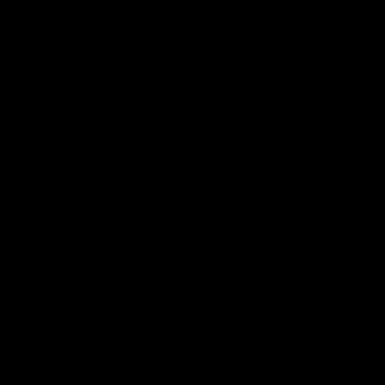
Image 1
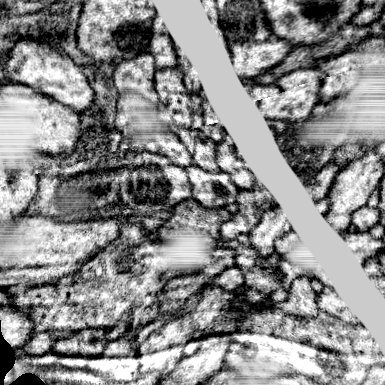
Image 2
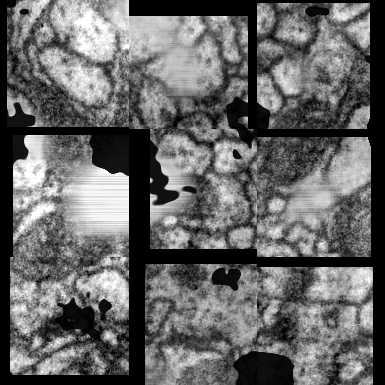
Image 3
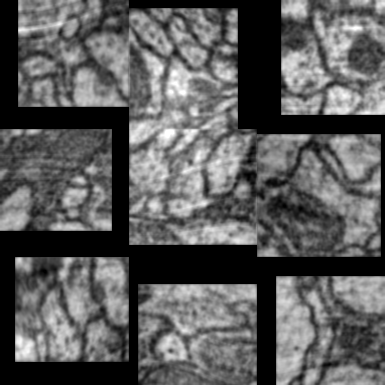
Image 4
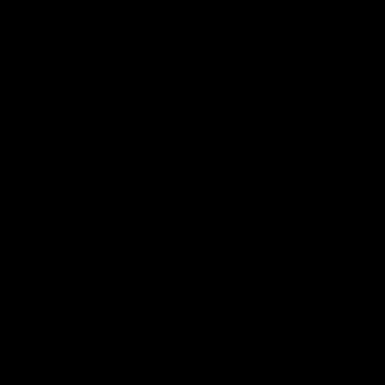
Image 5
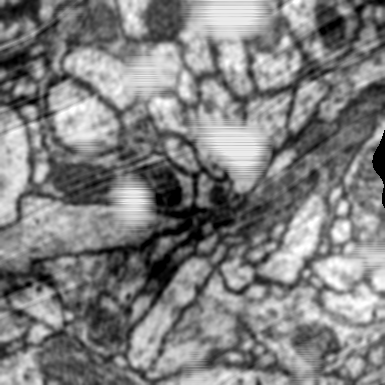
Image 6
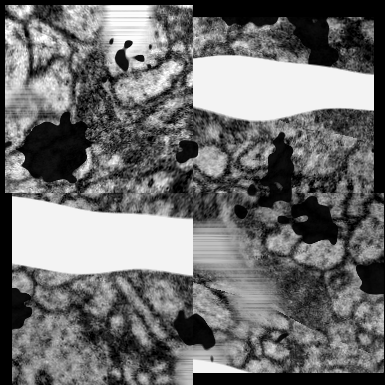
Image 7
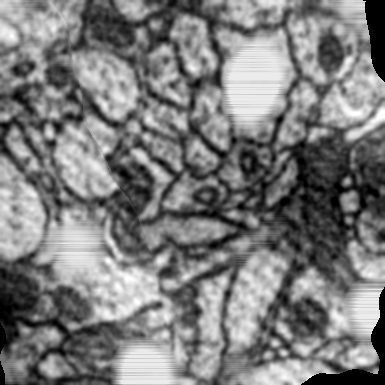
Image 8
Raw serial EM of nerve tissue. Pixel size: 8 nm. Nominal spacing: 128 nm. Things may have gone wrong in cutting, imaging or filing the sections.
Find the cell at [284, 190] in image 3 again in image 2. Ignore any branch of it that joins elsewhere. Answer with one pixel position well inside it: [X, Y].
[276, 222]

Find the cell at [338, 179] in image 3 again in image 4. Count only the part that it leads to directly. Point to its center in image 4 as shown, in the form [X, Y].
[273, 159]

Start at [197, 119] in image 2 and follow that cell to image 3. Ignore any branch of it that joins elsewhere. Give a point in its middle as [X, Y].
[206, 71]

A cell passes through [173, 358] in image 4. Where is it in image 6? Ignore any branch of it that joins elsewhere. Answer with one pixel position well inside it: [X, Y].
[37, 299]

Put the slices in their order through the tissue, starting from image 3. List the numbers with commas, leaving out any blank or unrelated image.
3, 7, 2, 6, 4, 8

